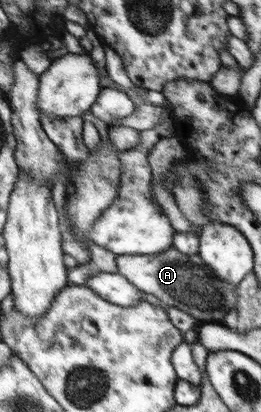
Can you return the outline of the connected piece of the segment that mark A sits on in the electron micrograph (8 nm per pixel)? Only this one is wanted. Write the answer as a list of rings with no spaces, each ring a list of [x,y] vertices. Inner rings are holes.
[[[174,246],[156,255],[114,256],[115,271],[123,275],[140,291],[150,293],[167,303],[192,315],[196,320],[223,323],[228,311],[237,306],[237,285],[220,279],[215,270],[199,255],[188,256]]]

